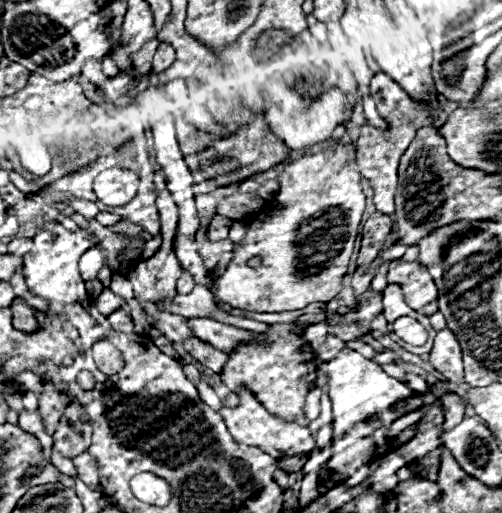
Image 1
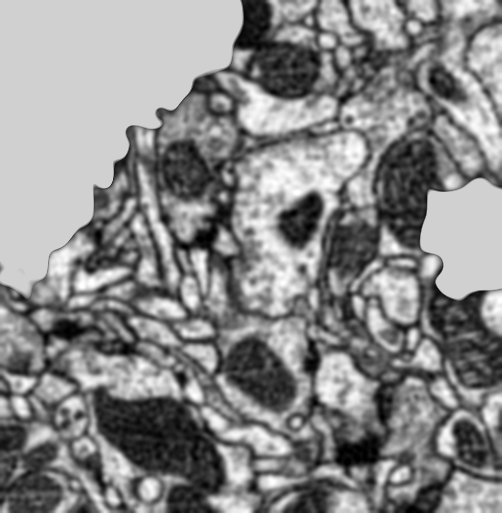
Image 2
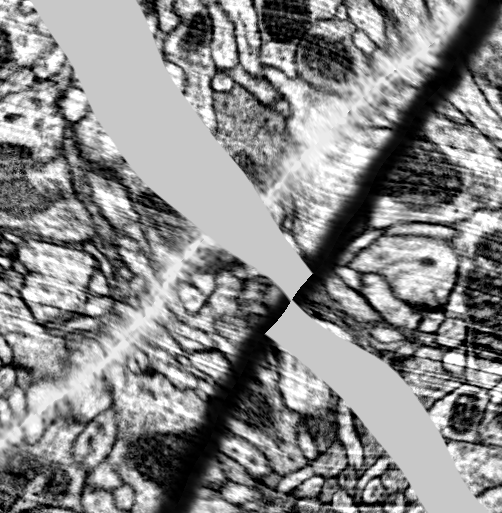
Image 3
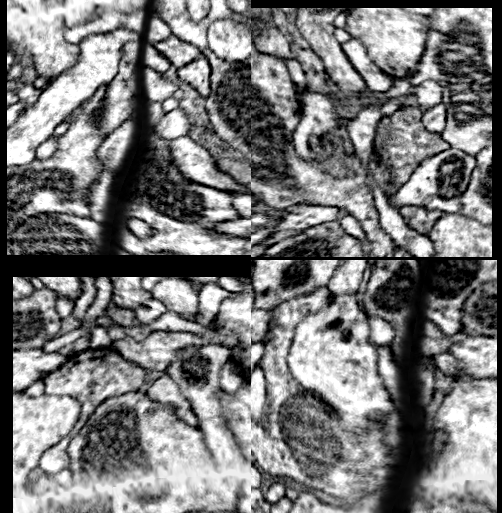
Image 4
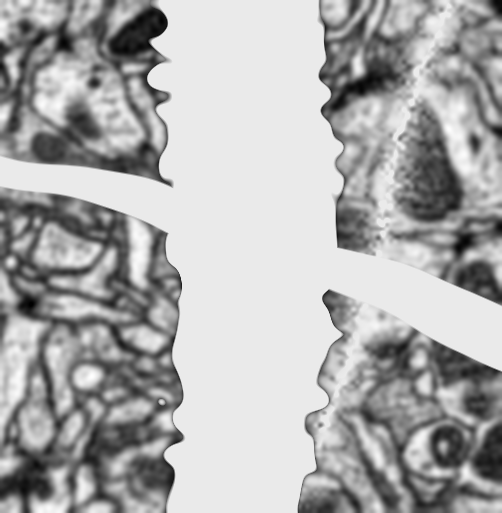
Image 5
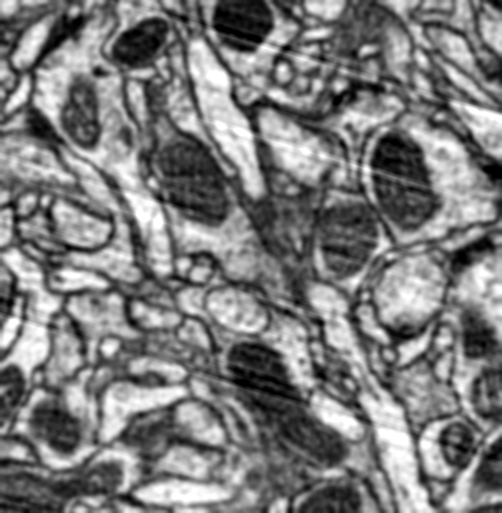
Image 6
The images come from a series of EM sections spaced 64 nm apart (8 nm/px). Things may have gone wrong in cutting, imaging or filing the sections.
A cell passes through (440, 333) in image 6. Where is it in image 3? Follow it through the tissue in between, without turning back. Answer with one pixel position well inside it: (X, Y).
(452, 333)

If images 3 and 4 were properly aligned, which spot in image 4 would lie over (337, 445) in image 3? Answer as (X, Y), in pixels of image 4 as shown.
(351, 173)

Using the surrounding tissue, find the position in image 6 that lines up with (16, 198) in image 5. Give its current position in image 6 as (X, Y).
(19, 182)

